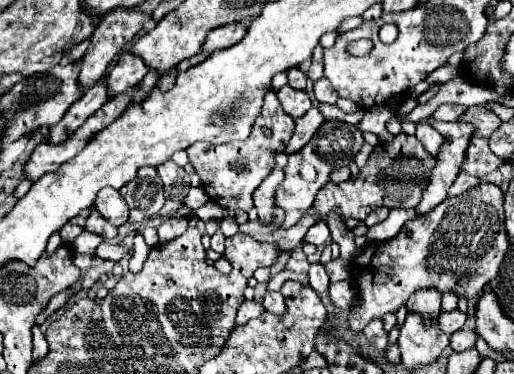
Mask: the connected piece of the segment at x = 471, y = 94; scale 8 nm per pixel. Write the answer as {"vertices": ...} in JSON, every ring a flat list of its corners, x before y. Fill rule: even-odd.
{"vertices":[[456,77,452,81,442,83,442,89,424,105,418,105,414,111,410,111,408,115,396,115,400,121,402,119,410,119,414,123,418,123,424,117,430,117,442,103,460,103,460,105,478,105,484,103,488,99,494,99,494,93,490,93,488,89,484,91,478,85,470,85,464,77]]}

